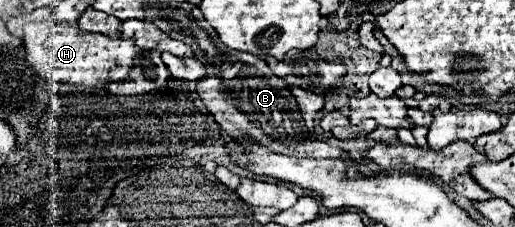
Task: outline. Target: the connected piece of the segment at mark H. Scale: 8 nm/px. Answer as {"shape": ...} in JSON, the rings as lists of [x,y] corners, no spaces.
{"shape":[[[55,18],[47,22],[29,22],[23,28],[23,44],[29,66],[49,82],[71,82],[87,88],[101,88],[113,80],[125,80],[137,46],[131,38],[111,38],[95,32],[85,32],[77,24],[59,22]]]}

